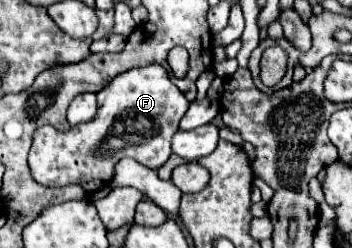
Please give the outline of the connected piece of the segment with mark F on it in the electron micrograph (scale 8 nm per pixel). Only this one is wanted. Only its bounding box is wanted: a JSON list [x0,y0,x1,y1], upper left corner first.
[28,63,188,193]

